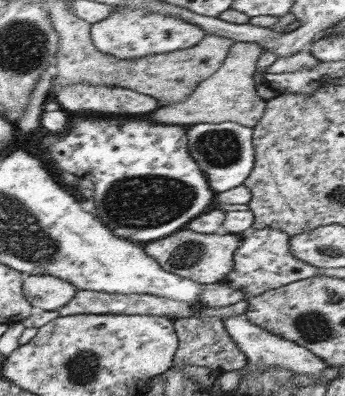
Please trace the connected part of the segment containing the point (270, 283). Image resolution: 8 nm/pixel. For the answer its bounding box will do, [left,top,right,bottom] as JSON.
[222,227,319,301]

